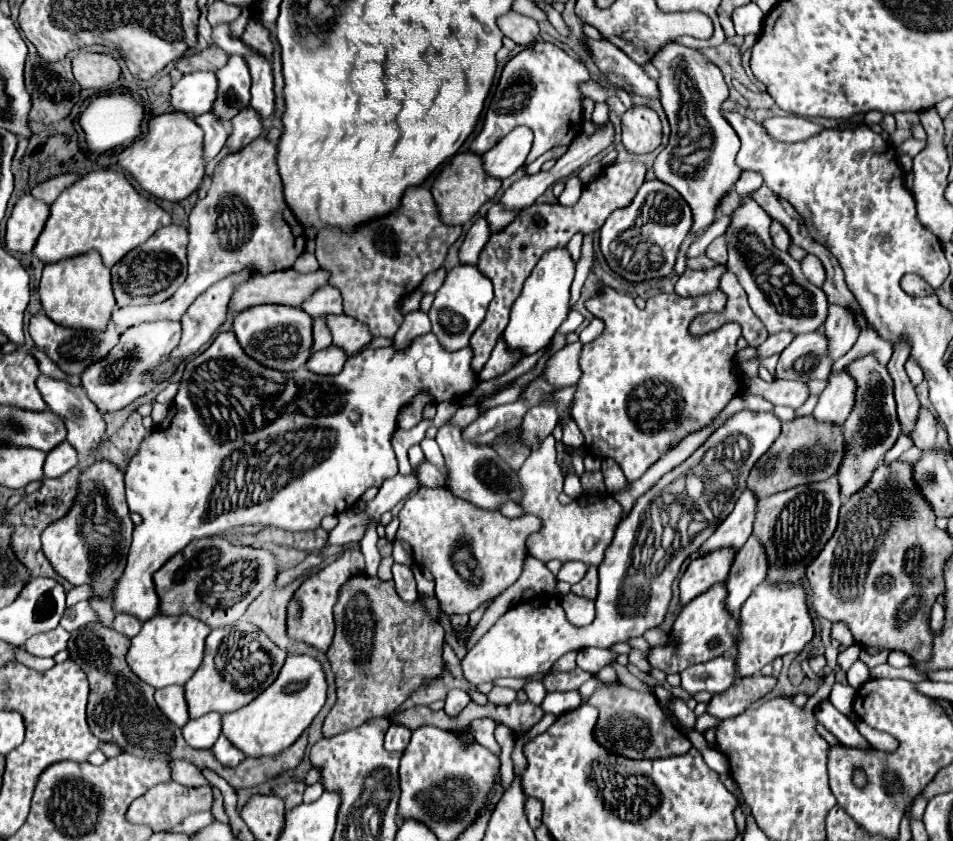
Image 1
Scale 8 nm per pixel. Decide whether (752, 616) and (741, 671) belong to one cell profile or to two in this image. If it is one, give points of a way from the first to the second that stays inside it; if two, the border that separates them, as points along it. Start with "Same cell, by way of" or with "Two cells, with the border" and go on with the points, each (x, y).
Same cell, by way of (755, 644)

